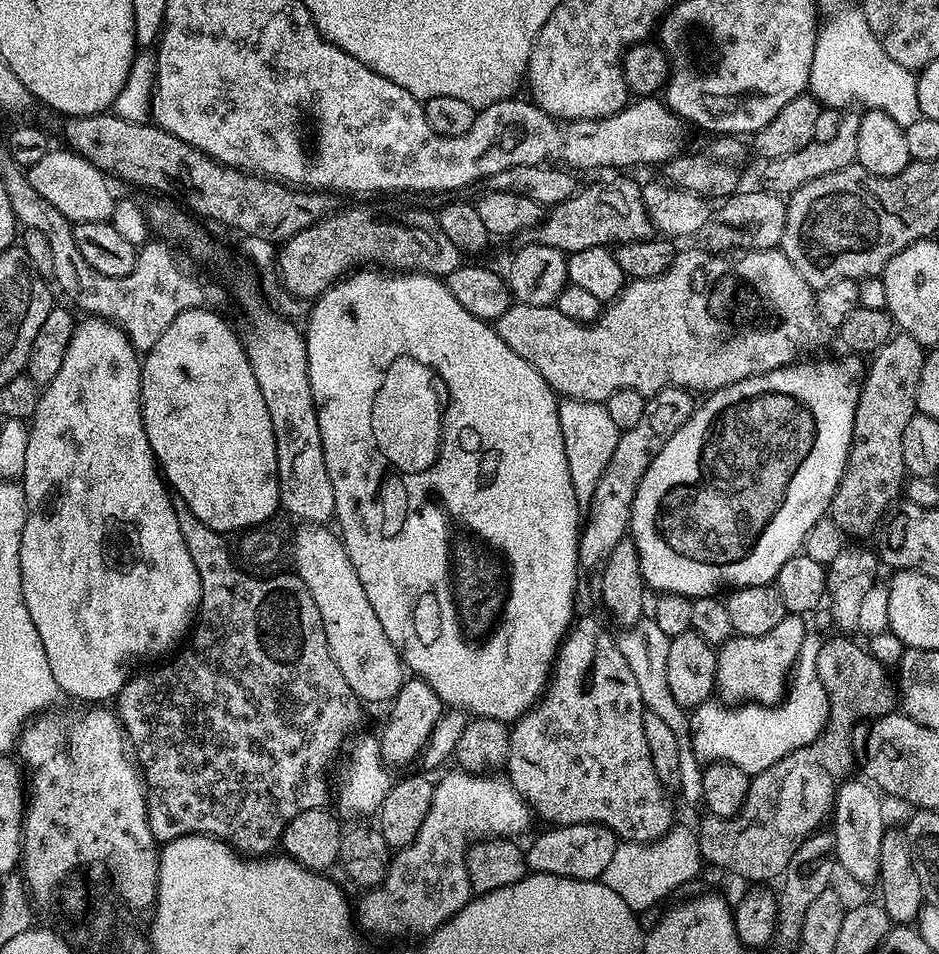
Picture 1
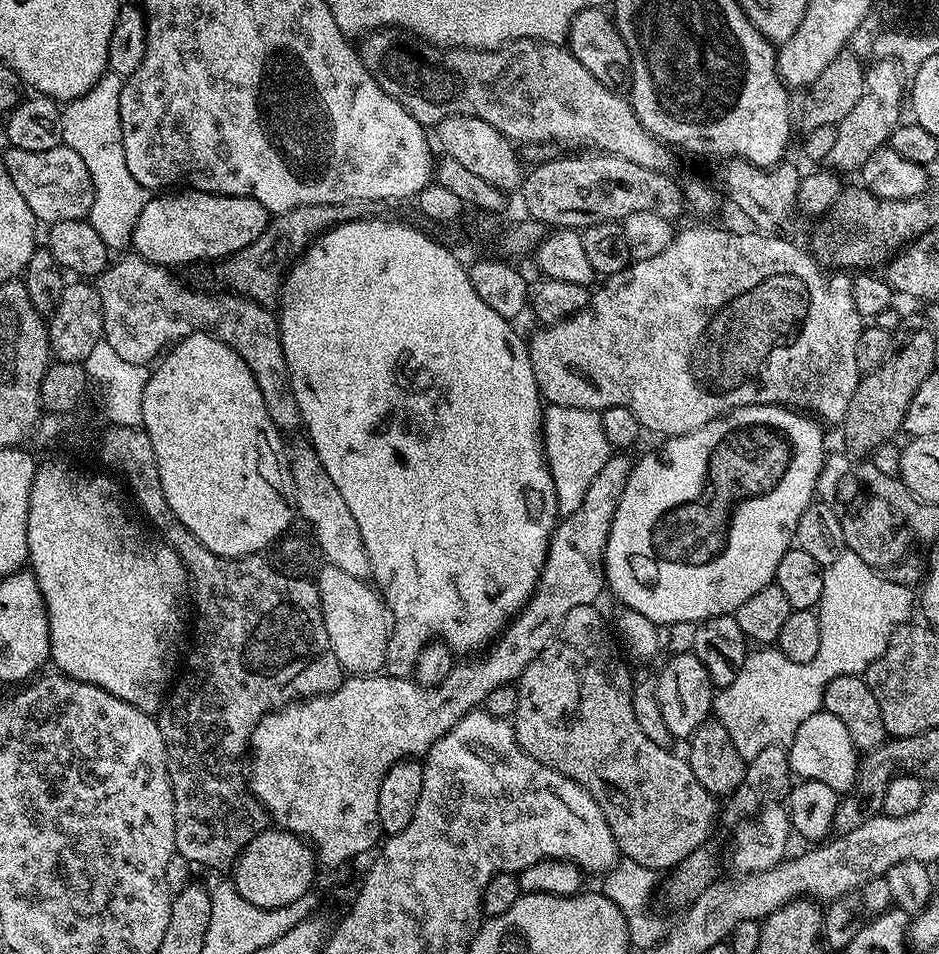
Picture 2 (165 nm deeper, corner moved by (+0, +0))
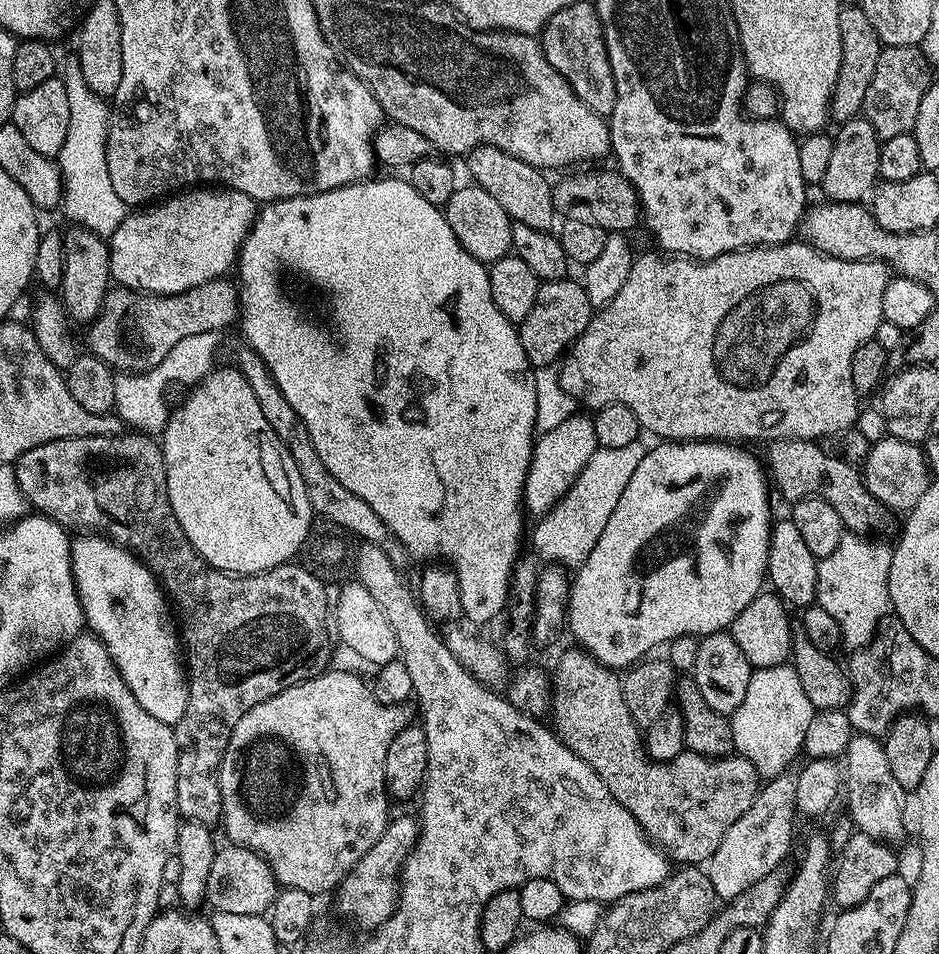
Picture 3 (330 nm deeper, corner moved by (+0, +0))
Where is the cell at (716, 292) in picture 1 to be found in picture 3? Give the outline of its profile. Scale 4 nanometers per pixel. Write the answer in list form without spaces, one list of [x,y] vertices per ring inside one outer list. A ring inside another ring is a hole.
[[[807,242],[796,243],[770,244],[758,248],[739,248],[737,252],[727,252],[713,260],[701,261],[689,260],[687,258],[669,258],[667,255],[657,254],[655,251],[652,251],[653,253],[648,252],[645,256],[637,255],[632,261],[632,269],[622,286],[622,290],[618,290],[618,294],[614,294],[614,298],[610,298],[610,302],[593,315],[592,321],[586,326],[584,333],[568,348],[558,368],[562,390],[566,390],[566,394],[573,396],[576,399],[577,405],[584,407],[585,404],[589,408],[588,410],[595,410],[607,404],[625,404],[630,406],[630,410],[634,410],[634,418],[638,418],[641,429],[645,433],[653,432],[654,435],[660,436],[656,438],[664,442],[687,442],[705,438],[715,438],[720,442],[748,442],[744,440],[764,440],[763,442],[774,440],[815,440],[820,442],[823,441],[823,436],[834,435],[833,437],[835,437],[837,434],[847,432],[849,428],[857,423],[858,415],[858,405],[856,406],[858,393],[854,390],[854,382],[850,378],[850,362],[854,362],[854,350],[858,350],[858,346],[862,346],[867,340],[873,339],[878,326],[884,320],[884,315],[882,314],[882,294],[885,292],[890,279],[890,268],[882,260],[839,260],[833,256],[827,256],[825,252],[819,252],[817,248],[812,247]]]

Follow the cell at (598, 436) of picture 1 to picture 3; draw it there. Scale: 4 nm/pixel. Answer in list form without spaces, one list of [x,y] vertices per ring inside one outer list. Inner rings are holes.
[[[577,414],[558,422],[550,430],[540,432],[535,437],[532,445],[532,461],[526,474],[524,483],[523,509],[529,517],[541,518],[567,494],[567,491],[574,486],[575,480],[582,474],[591,456],[598,449],[592,416],[588,414]]]

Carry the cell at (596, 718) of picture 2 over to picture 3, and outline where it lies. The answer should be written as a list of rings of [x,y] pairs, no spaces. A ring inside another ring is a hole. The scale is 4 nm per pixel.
[[[572,646],[569,652],[562,653],[556,664],[556,673],[551,673],[551,716],[550,724],[556,737],[600,775],[602,782],[606,782],[606,790],[610,790],[616,801],[634,814],[649,837],[677,865],[700,866],[707,862],[714,850],[718,850],[718,842],[722,842],[726,830],[730,830],[730,826],[734,826],[734,822],[750,810],[750,802],[754,802],[756,793],[762,787],[762,777],[756,767],[739,754],[711,760],[709,756],[688,752],[670,762],[649,760],[642,729],[636,725],[634,718],[630,718],[630,710],[626,710],[621,677],[579,646]]]

